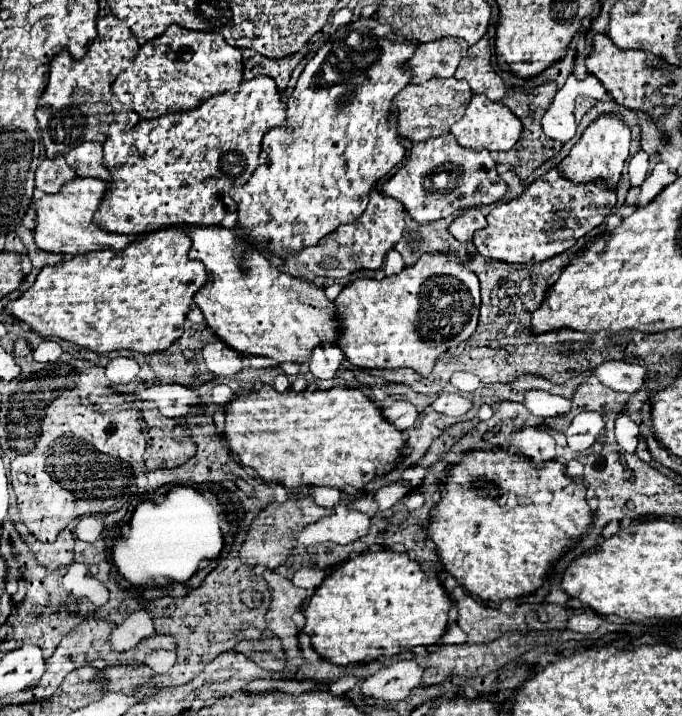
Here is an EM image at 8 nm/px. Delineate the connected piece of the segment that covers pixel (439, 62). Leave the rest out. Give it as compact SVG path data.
M444 37L418 45L414 55L406 61L412 71L410 83L424 83L432 77L454 77L454 71L468 51L468 43L456 37Z

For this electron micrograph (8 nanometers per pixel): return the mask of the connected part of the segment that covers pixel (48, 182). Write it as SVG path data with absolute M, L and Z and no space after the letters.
M58 155L56 159L44 159L36 169L36 187L44 193L56 193L68 181L72 181L76 173L68 167L66 159Z

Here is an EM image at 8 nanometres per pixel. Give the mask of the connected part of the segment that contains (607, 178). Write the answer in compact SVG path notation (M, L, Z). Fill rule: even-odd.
M602 115L584 131L578 143L572 147L570 155L558 165L560 175L572 183L604 183L606 189L614 189L618 185L624 161L628 159L630 147L630 129L618 117Z

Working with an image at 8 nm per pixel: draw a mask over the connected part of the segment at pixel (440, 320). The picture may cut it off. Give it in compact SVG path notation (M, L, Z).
M424 253L416 265L406 267L398 275L384 277L382 281L362 277L346 285L336 299L336 309L340 311L338 315L342 323L338 347L352 365L364 369L410 367L420 375L428 375L444 351L470 339L470 335L476 331L480 285L478 277L458 259L442 253Z

